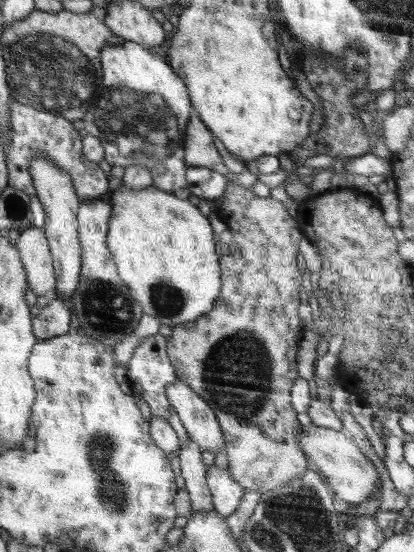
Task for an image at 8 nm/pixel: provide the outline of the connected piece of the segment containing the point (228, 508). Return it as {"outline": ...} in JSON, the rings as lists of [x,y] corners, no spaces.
{"outline":[[[211,465],[206,473],[206,483],[210,489],[213,507],[216,513],[227,518],[239,510],[246,489],[236,483],[232,473],[226,469]]]}

